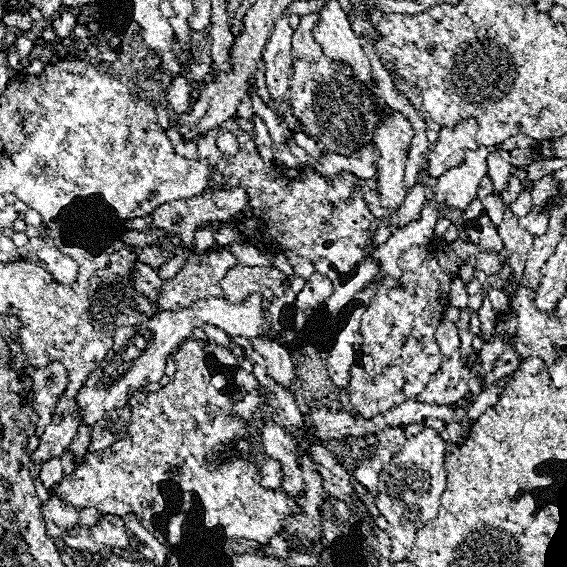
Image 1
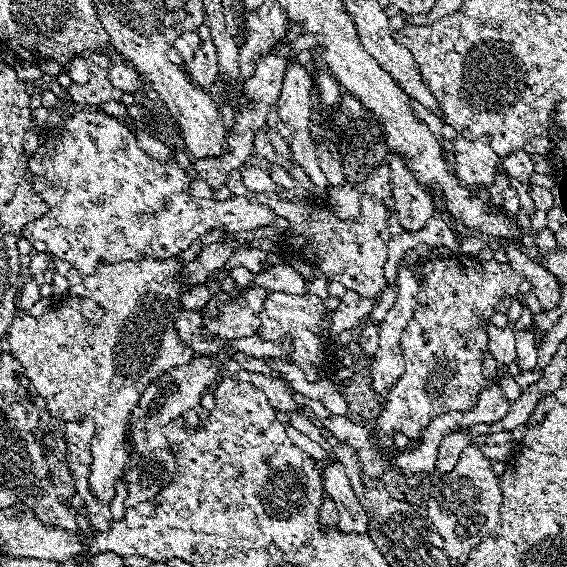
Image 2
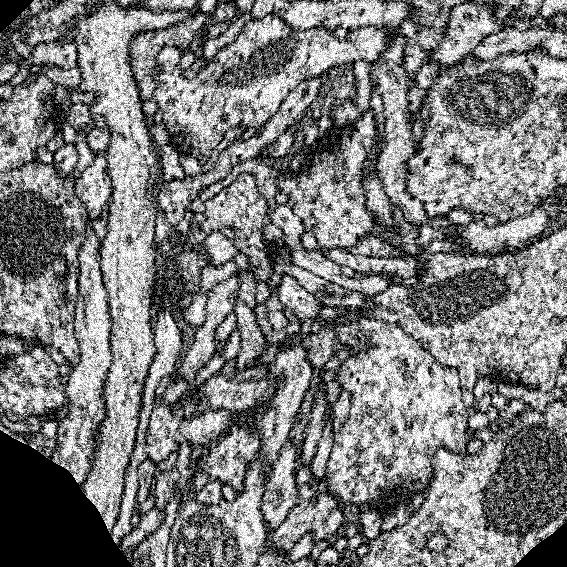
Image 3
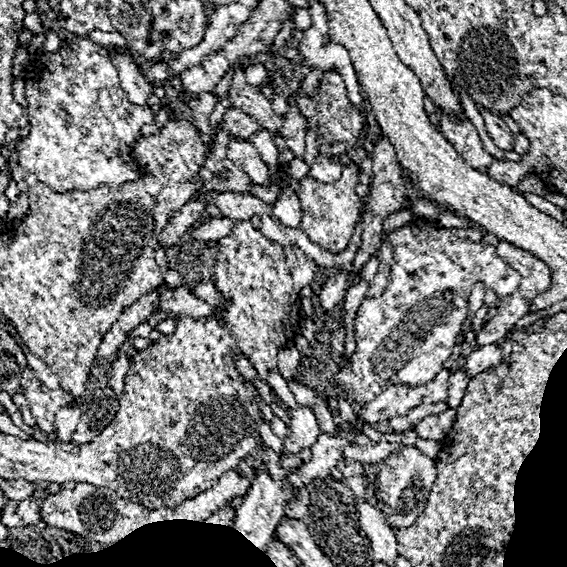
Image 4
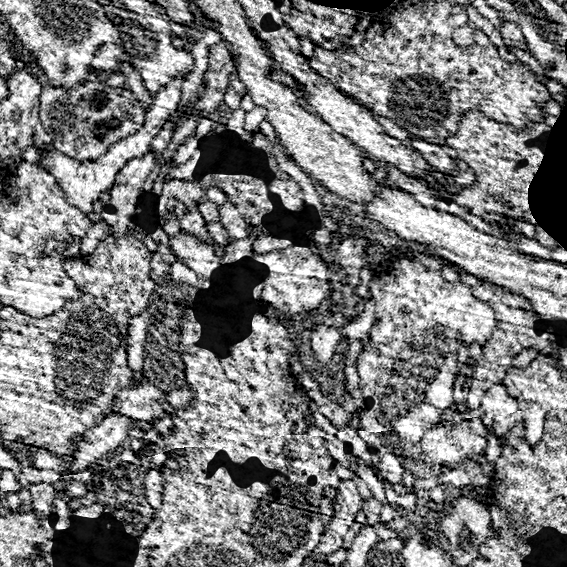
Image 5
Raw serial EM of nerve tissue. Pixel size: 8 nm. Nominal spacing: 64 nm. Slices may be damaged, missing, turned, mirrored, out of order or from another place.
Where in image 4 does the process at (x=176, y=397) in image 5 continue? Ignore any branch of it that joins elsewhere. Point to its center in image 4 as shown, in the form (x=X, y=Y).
(x=208, y=292)

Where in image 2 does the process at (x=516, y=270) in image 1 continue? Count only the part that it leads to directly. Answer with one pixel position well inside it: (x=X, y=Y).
(x=546, y=241)

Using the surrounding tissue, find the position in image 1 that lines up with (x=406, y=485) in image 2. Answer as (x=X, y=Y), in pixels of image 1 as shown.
(x=356, y=465)

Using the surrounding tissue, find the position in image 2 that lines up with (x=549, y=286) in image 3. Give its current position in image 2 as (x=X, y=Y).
(x=87, y=405)

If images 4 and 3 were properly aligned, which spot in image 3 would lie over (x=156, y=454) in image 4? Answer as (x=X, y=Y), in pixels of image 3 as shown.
(x=562, y=120)

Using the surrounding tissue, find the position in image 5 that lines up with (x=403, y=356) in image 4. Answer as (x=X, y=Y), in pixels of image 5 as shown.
(x=404, y=405)

